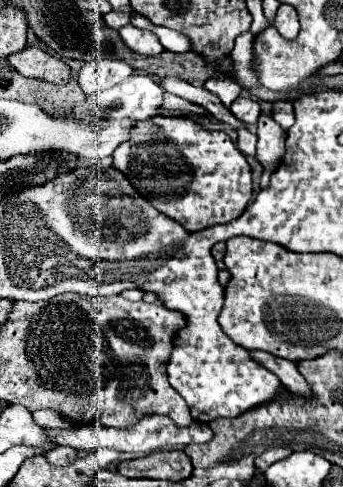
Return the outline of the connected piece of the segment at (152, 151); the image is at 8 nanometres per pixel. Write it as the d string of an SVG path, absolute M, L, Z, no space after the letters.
M154 115L146 121L134 123L130 129L130 139L140 139L140 143L120 143L112 155L114 169L124 175L134 175L132 183L136 183L142 197L150 199L158 211L180 223L186 231L202 231L206 227L230 223L238 219L238 215L242 215L242 211L252 201L252 169L246 157L236 149L236 143L224 131L206 131L202 129L200 121L192 117Z

